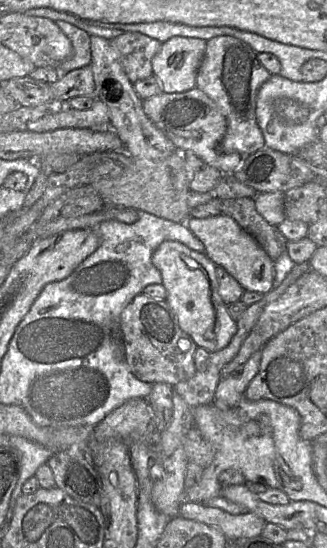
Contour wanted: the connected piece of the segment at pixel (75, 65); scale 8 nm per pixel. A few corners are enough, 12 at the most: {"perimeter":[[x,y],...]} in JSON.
{"perimeter":[[63,20],[56,24],[70,39],[71,57],[62,74],[90,65],[91,35]]}

